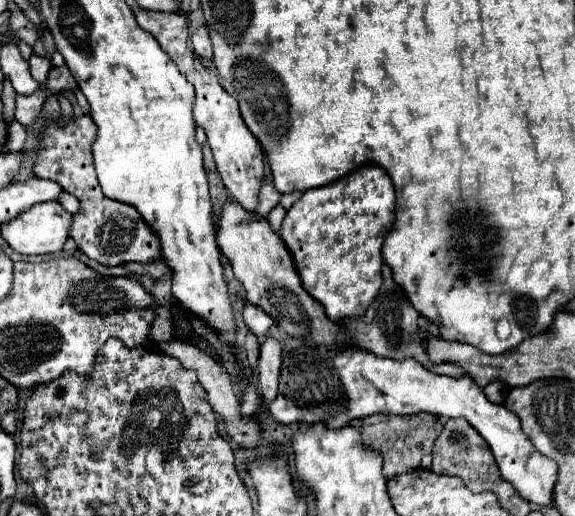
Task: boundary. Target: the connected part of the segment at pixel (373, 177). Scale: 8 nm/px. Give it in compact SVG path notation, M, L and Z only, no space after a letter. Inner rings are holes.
M362 166L328 186L320 186L304 192L302 198L288 210L282 222L280 236L294 258L294 266L302 280L304 290L324 306L326 316L330 320L338 322L344 318L362 316L372 304L374 296L378 294L382 284L380 252L382 252L382 242L392 228L394 202L396 198L394 198L394 186L390 176L378 166Z

